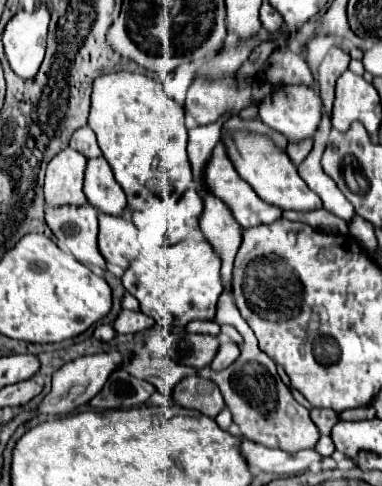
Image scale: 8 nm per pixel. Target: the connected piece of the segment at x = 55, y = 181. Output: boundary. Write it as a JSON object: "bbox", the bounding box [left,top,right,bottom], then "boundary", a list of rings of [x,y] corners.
{"bbox":[44,147,86,205],"boundary":[[[70,147],[54,155],[46,167],[44,181],[46,205],[84,205],[86,203],[86,195],[82,193],[84,167],[86,159]]]}

